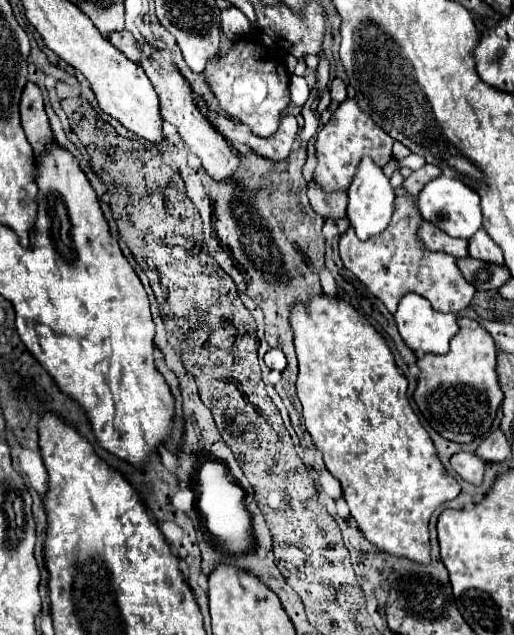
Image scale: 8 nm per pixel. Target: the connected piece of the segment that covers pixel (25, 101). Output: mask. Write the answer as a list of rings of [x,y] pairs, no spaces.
[[[27,83],[21,97],[19,111],[21,111],[21,125],[27,135],[27,141],[33,145],[35,153],[41,153],[53,141],[53,135],[43,107],[43,97],[37,85]]]

